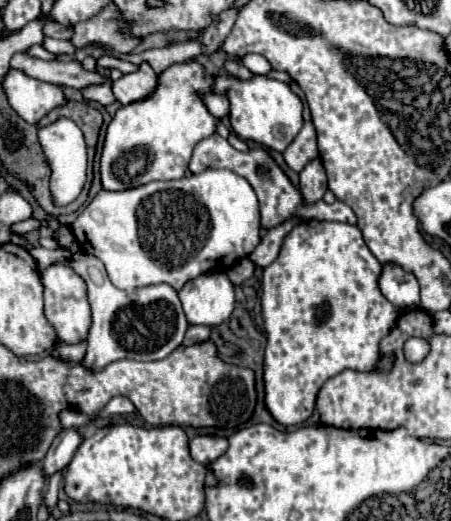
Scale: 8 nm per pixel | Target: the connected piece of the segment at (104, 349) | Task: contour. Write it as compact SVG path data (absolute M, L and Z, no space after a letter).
M36 246L30 250L32 258L36 260L38 268L44 270L50 264L66 264L82 276L88 288L88 302L92 308L92 324L88 332L88 350L84 364L90 368L104 368L114 360L162 360L170 352L174 352L186 334L188 320L184 316L178 292L170 288L170 284L156 284L146 288L134 288L134 290L120 290L116 288L108 274L104 264L82 250L78 252L66 252L62 250L46 250L42 246Z

